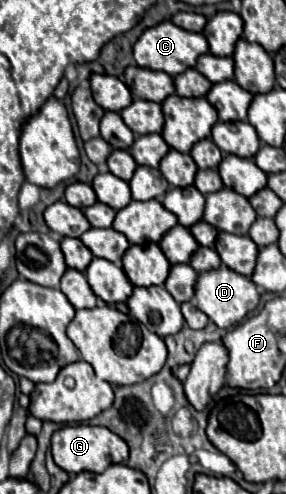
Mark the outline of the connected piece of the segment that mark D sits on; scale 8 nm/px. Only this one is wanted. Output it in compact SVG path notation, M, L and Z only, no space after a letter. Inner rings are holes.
M224 264L214 268L214 270L208 270L208 272L200 272L198 274L198 280L196 280L196 292L194 292L194 300L196 300L196 306L218 326L218 328L232 328L234 324L242 322L242 318L252 312L258 302L260 302L260 294L256 290L256 284L238 274L238 272L232 272L230 268L226 268Z

